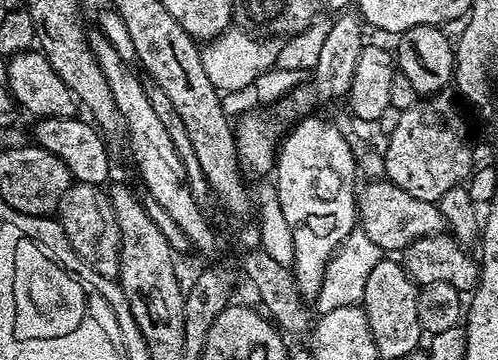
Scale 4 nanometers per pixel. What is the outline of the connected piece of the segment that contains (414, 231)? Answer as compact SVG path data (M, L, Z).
M380 181L369 182L357 190L357 221L359 229L367 232L382 252L400 252L423 236L442 233L443 219L435 202L419 200L391 181Z

